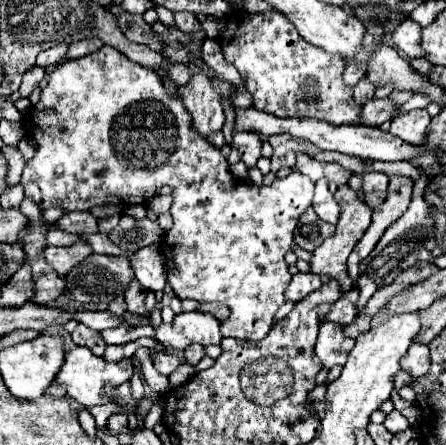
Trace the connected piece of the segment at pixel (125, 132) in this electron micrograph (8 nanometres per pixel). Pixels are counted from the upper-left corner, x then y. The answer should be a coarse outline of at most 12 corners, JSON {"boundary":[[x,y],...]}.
{"boundary":[[57,64],[23,124],[39,208],[171,186],[167,282],[263,340],[313,182],[237,182],[149,68]]}

